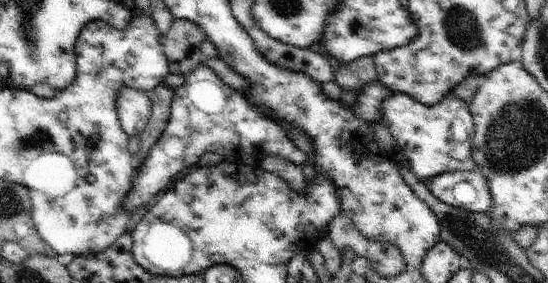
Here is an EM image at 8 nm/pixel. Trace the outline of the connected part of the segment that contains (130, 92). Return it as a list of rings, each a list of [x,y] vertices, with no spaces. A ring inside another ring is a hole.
[[[123,87],[115,103],[121,129],[129,137],[139,137],[151,117],[152,103],[148,93],[133,87]]]

